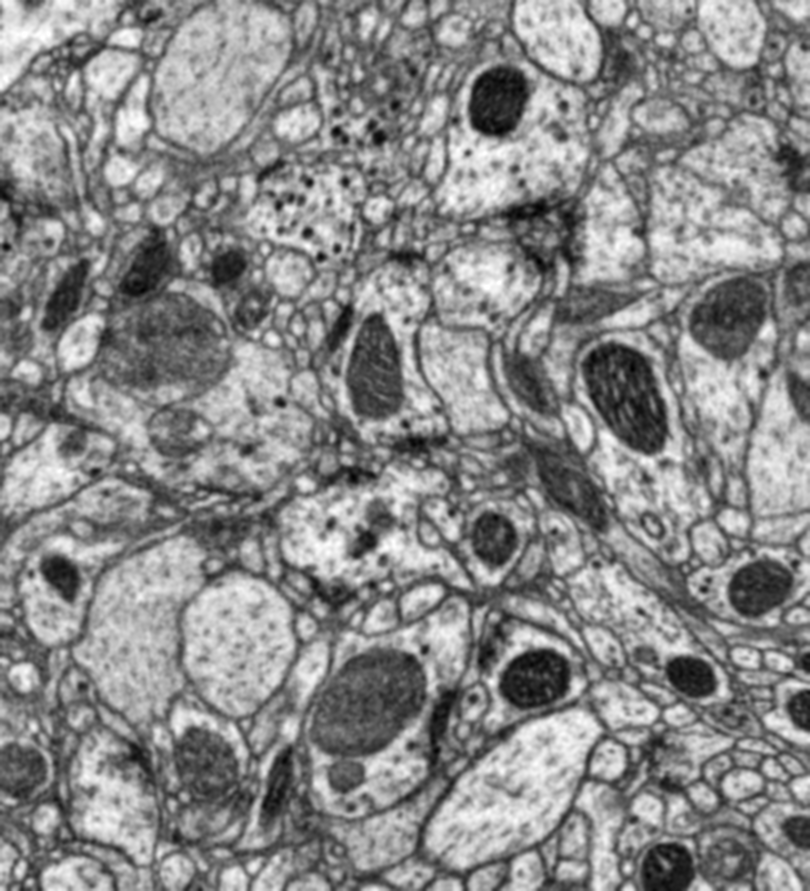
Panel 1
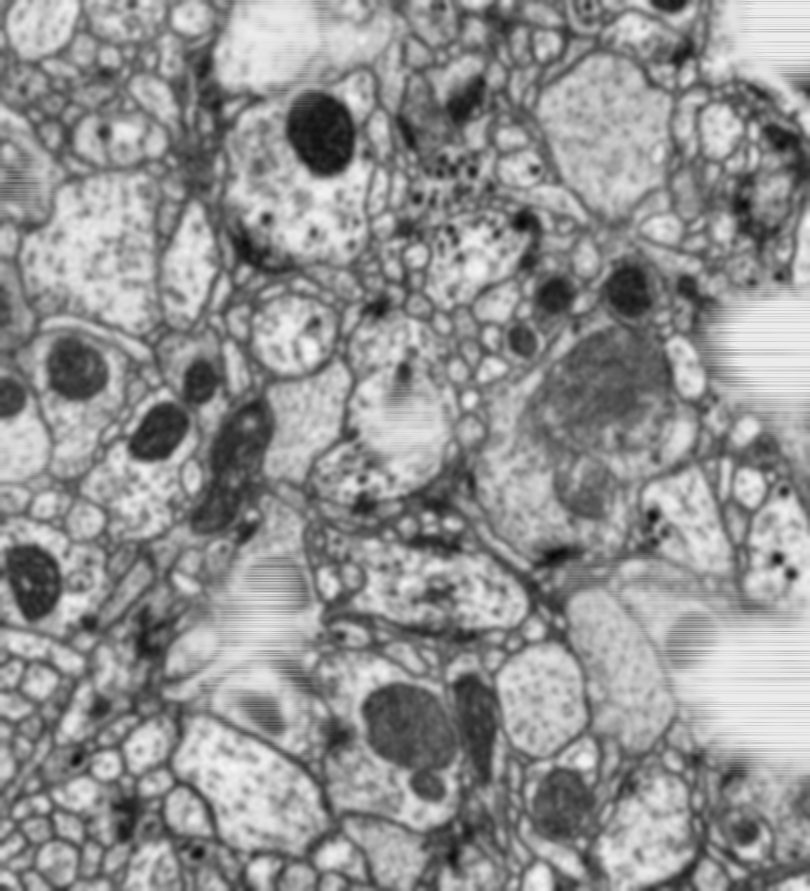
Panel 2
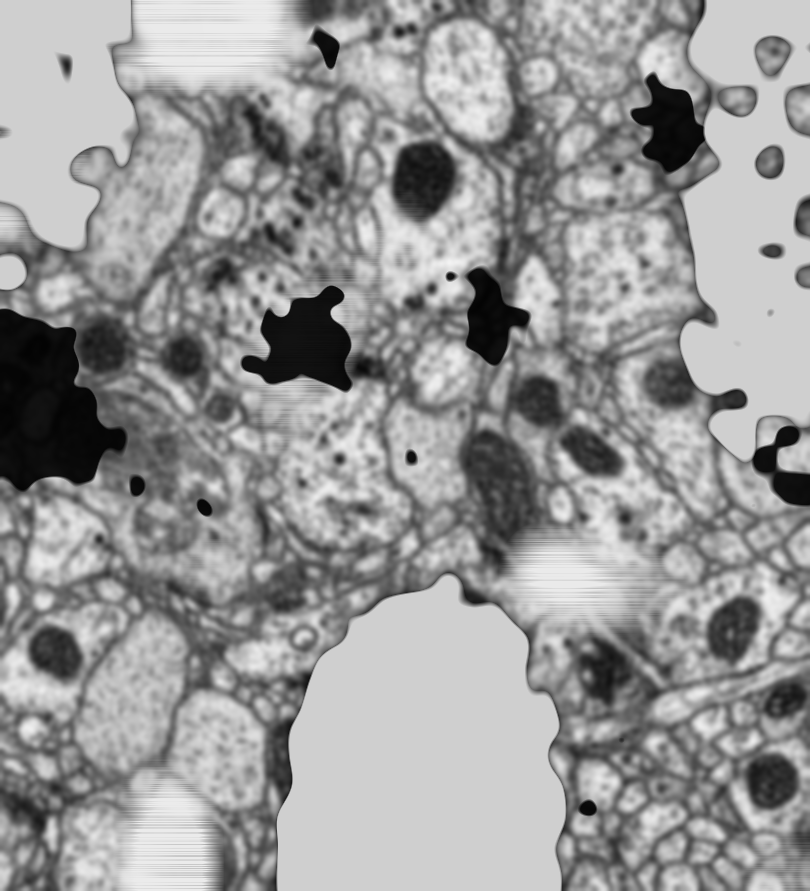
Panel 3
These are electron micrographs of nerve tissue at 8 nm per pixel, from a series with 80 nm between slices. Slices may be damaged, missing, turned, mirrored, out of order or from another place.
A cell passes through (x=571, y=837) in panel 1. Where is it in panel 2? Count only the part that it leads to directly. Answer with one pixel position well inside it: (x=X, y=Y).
(x=211, y=890)

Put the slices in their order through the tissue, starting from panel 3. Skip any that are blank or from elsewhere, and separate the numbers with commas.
3, 2, 1

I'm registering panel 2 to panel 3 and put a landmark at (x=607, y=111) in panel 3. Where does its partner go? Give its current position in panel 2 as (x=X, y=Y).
(x=112, y=51)

